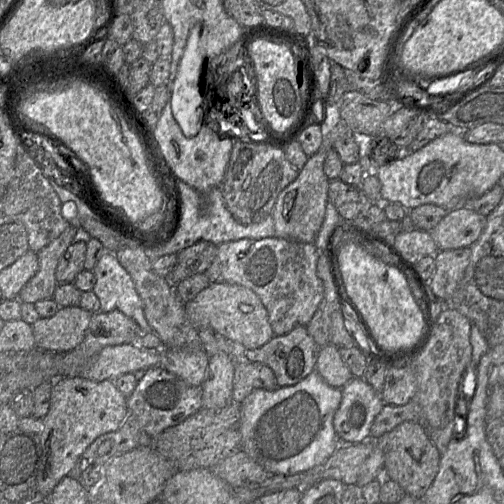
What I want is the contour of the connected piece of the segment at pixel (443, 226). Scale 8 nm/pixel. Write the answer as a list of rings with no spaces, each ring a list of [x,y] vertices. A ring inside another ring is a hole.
[[[464,206],[449,210],[430,234],[439,250],[470,248],[480,237],[485,225],[486,217]]]

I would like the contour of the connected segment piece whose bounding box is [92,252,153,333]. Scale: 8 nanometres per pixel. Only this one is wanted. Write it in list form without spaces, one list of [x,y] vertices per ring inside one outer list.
[[[114,252],[102,255],[92,272],[95,276],[92,292],[100,302],[100,312],[118,310],[131,318],[142,333],[153,332],[145,319],[143,303],[133,280]]]

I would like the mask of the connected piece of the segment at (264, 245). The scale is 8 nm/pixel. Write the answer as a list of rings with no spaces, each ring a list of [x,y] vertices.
[[[278,237],[240,239],[217,246],[217,254],[204,274],[211,282],[237,284],[255,292],[265,306],[275,336],[287,334],[296,326],[310,322],[324,296],[317,276],[320,251],[314,243]]]

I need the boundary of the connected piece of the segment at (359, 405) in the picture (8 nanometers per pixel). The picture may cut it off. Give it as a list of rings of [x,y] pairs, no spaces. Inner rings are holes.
[[[353,377],[342,388],[341,403],[333,426],[343,444],[358,444],[370,439],[375,417],[385,405],[380,394],[363,379]]]

